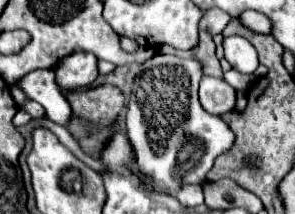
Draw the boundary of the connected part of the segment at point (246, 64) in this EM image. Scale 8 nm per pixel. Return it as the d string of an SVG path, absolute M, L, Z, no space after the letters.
M225 37L223 41L225 47L225 59L231 63L231 67L239 73L255 73L259 59L257 59L257 51L255 47L243 39L243 37Z

